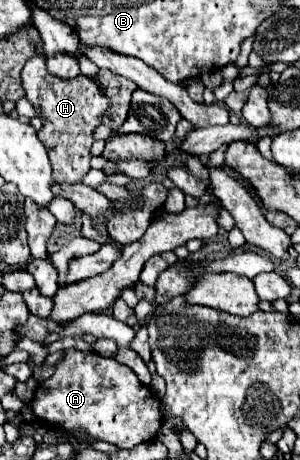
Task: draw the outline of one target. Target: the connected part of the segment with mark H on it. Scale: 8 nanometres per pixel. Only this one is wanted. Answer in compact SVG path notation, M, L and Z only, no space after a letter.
M33 56L23 72L23 90L25 98L41 114L43 128L37 132L39 140L49 152L53 164L53 178L57 184L81 184L83 176L91 170L91 144L95 142L93 132L101 124L103 112L109 108L109 98L101 92L99 84L93 78L77 76L73 80L61 80L51 76L45 70L45 56Z

